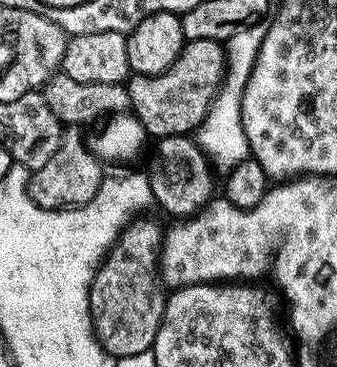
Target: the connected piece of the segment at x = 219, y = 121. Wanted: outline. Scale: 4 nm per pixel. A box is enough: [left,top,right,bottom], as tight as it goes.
[196,21,266,171]

